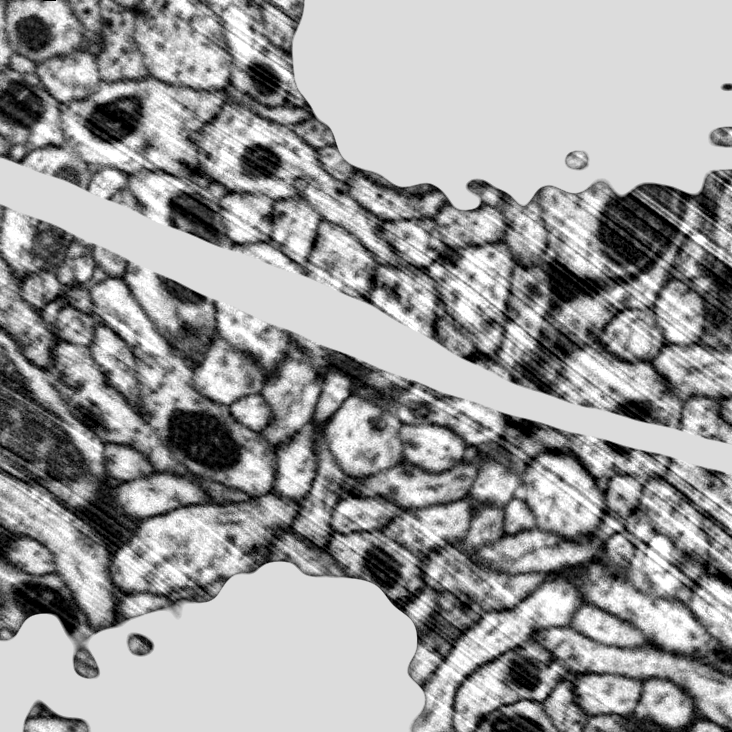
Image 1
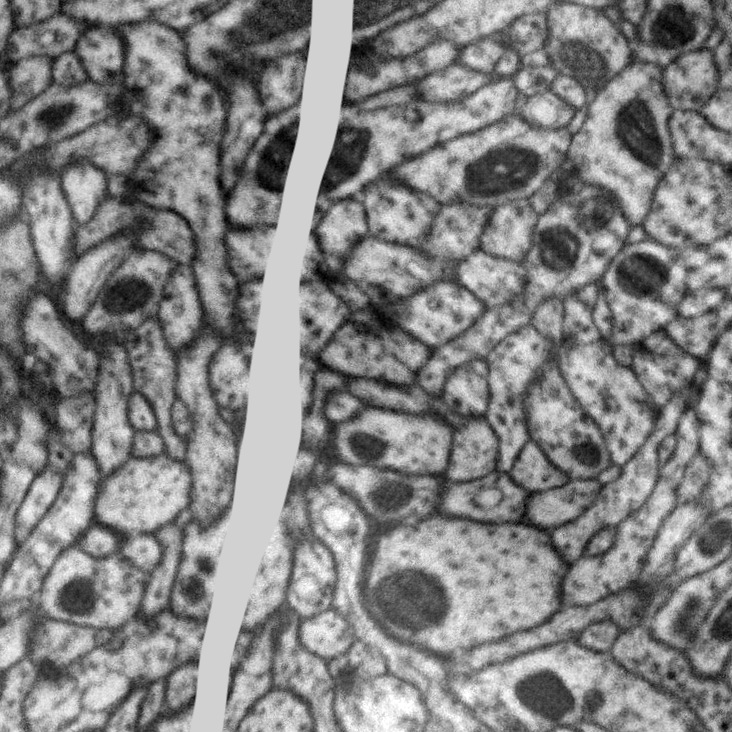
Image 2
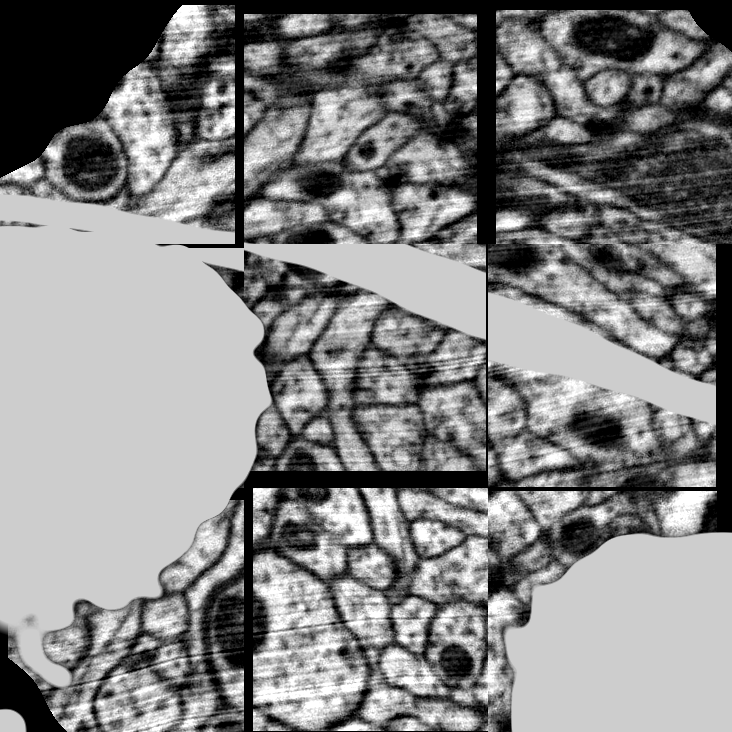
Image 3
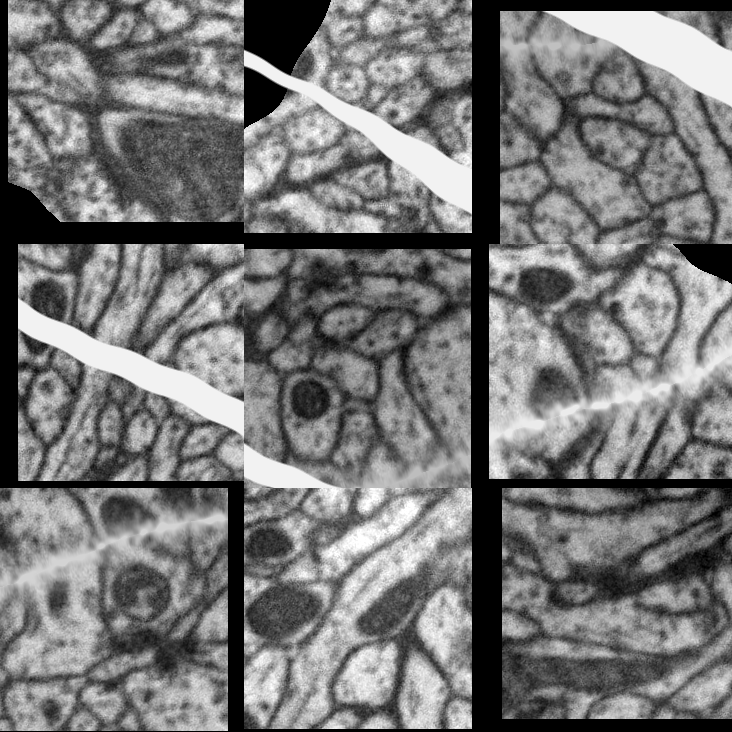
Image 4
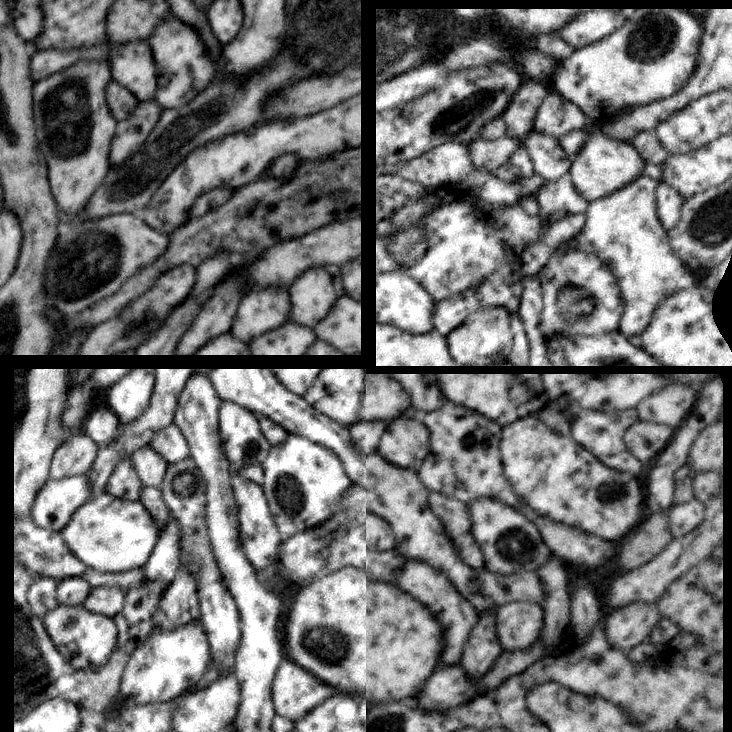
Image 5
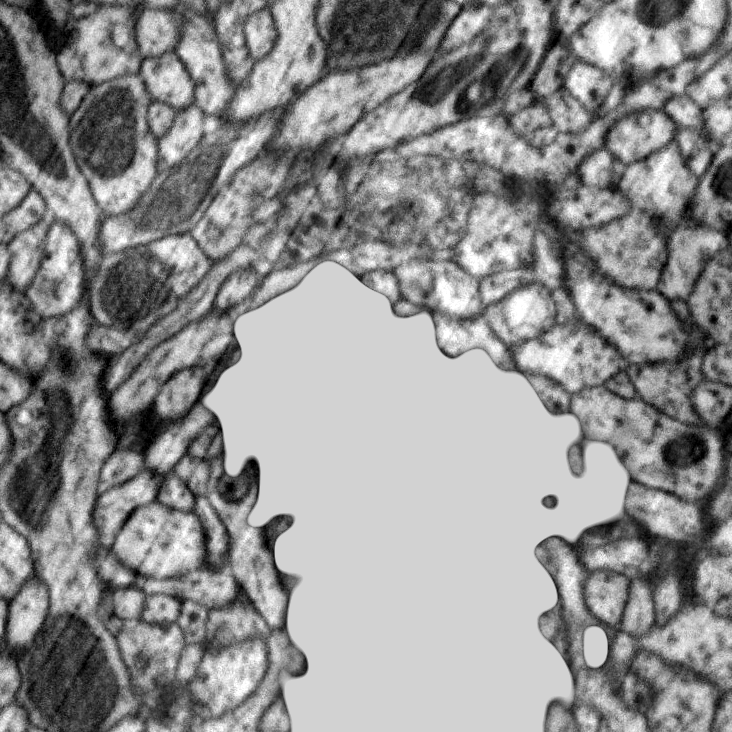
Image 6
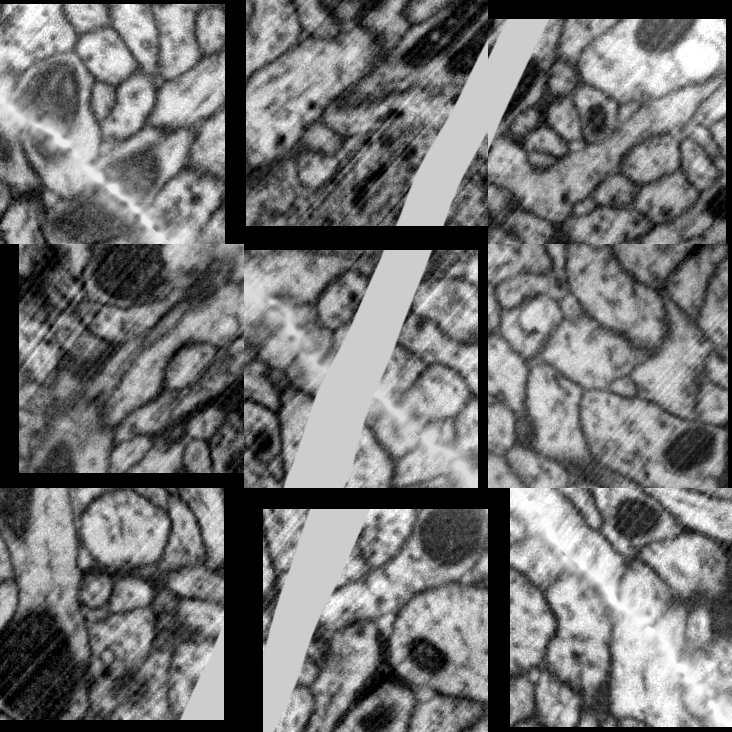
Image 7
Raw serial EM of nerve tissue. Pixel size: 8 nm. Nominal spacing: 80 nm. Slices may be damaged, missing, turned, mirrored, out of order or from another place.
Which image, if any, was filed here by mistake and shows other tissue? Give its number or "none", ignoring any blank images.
none

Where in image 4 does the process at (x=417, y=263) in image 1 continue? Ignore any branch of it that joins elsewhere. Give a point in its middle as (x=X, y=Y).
(x=620, y=81)

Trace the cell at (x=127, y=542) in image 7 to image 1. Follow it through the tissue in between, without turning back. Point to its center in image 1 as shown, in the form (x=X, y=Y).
(x=563, y=495)

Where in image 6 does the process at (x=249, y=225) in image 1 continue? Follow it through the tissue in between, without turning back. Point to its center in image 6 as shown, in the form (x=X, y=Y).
(x=528, y=312)

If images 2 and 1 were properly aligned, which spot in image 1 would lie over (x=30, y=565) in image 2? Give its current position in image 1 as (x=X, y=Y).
(x=658, y=617)

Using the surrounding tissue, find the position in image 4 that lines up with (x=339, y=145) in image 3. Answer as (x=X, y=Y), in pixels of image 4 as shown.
(x=260, y=655)

